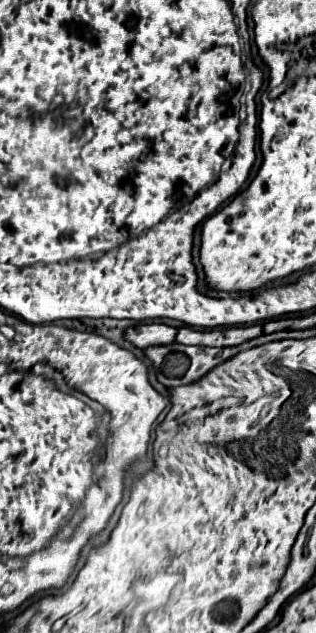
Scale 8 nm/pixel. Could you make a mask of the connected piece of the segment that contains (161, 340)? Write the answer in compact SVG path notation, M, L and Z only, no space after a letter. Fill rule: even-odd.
M138 323L136 327L128 327L124 331L124 337L132 345L144 349L144 347L150 347L150 345L174 343L176 329L170 327L170 325L164 325L164 323Z

